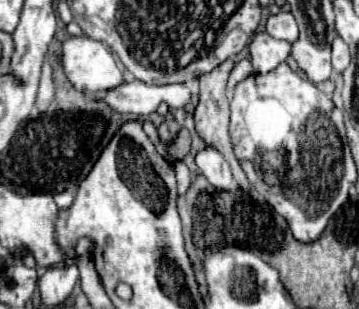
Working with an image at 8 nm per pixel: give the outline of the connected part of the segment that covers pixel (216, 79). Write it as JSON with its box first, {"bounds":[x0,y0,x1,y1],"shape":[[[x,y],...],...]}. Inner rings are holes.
{"bounds":[195,58,249,194],"shape":[[[229,58],[229,60],[225,60],[223,64],[219,64],[213,72],[203,74],[203,76],[199,78],[201,92],[199,92],[199,106],[197,106],[197,110],[195,110],[195,128],[197,128],[197,134],[199,134],[211,148],[215,148],[215,150],[219,150],[219,152],[223,154],[223,158],[225,158],[225,160],[229,162],[229,166],[231,166],[233,178],[237,180],[239,188],[249,194],[249,180],[247,180],[245,172],[241,170],[241,166],[239,166],[239,162],[237,162],[237,158],[235,158],[235,154],[233,154],[231,140],[229,140],[229,100],[227,100],[227,90],[225,90],[225,86],[227,86],[227,78],[229,78],[229,72],[233,70],[233,66],[235,66],[235,62],[233,62],[233,58]]]}

